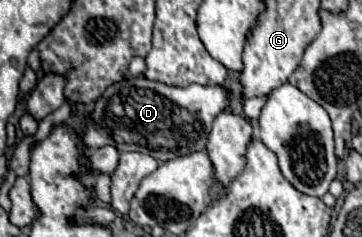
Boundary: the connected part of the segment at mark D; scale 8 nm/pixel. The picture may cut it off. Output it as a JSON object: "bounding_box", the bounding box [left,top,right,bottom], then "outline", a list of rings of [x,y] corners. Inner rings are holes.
{"bounding_box":[82,75,230,161],"outline":[[[144,75],[112,83],[96,101],[82,139],[86,147],[114,145],[118,151],[140,151],[170,161],[196,151],[204,151],[212,121],[230,105],[222,85],[170,87],[150,81]]]}

